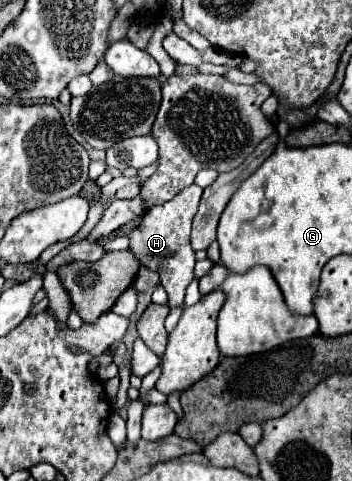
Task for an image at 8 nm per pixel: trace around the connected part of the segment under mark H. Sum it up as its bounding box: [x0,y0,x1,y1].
[129,185,203,307]

